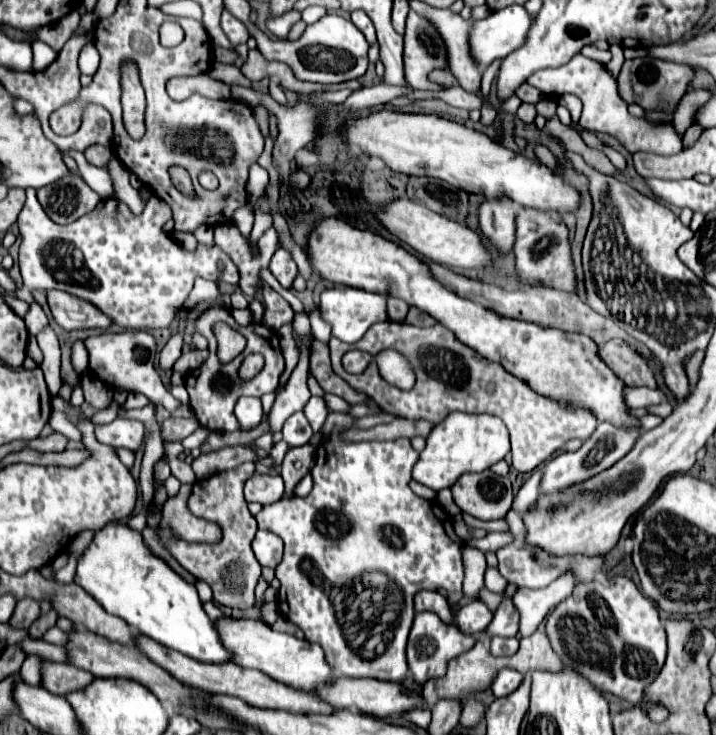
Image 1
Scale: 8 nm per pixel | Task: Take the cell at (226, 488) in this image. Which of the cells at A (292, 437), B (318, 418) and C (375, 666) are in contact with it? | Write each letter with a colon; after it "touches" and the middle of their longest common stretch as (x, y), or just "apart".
A: apart
B: apart
C: touches (256, 522)

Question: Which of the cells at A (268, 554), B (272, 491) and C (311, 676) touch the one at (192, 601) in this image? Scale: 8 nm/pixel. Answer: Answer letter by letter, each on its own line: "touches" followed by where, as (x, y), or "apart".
A: apart
B: apart
C: touches (221, 641)

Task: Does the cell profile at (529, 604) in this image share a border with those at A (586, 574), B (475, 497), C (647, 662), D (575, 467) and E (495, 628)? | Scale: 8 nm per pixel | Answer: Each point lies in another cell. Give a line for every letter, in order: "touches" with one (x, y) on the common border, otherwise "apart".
A: touches (552, 581)
B: apart
C: touches (559, 602)
D: apart
E: touches (518, 612)

